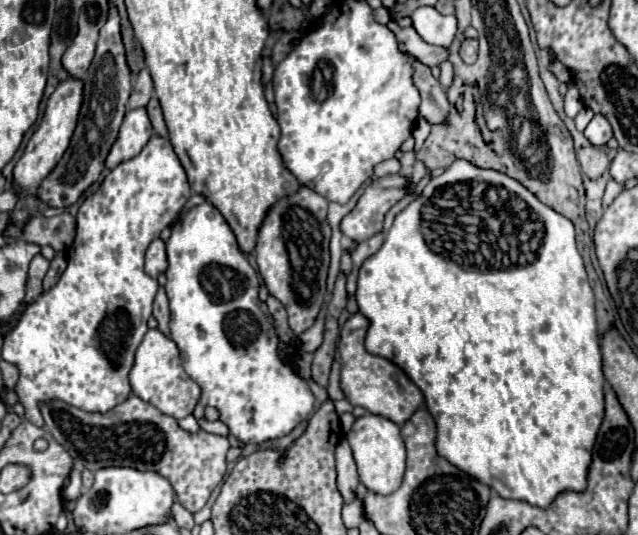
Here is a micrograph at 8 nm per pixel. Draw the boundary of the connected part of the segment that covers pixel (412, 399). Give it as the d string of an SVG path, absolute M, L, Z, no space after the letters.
M360 312L352 314L346 320L346 324L342 326L340 342L338 342L338 352L342 358L342 382L340 382L342 390L346 394L346 400L352 406L362 406L362 408L370 410L372 414L378 414L378 416L390 418L396 424L402 424L402 422L406 422L406 418L410 418L410 414L414 410L418 410L418 406L422 406L422 402L424 402L422 392L390 360L372 356L370 352L366 352L364 338L366 338L368 326L370 326L368 318Z

